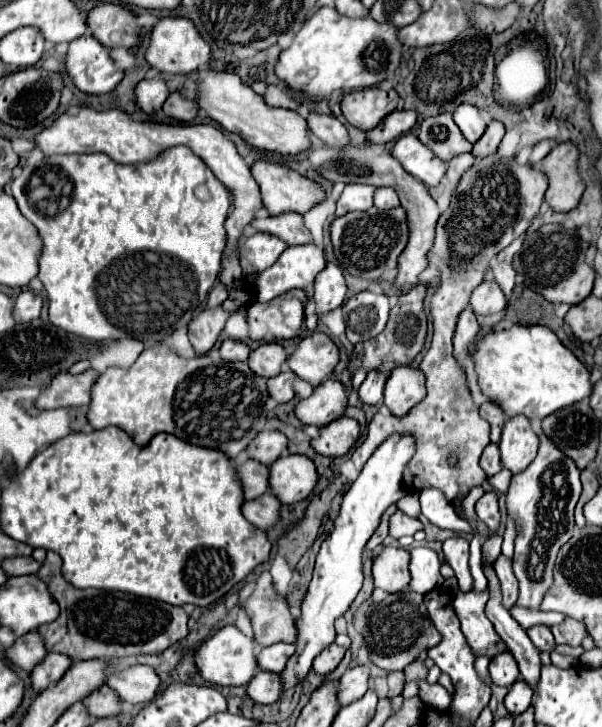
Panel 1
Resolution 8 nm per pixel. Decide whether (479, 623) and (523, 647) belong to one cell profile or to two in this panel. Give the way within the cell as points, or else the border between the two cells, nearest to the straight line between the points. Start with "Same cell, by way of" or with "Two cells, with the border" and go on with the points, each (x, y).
Two cells, with the border (488, 589), (490, 598), (485, 608), (485, 614), (493, 623), (495, 630), (501, 635), (501, 638), (505, 641), (505, 644), (508, 646), (508, 651)

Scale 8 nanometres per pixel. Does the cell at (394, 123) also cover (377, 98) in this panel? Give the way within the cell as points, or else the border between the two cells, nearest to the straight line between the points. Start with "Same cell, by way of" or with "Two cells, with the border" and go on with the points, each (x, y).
Two cells, with the border (365, 131), (372, 130), (374, 127), (379, 126), (379, 124), (385, 119), (385, 116), (387, 116), (387, 114), (392, 114), (396, 110)

